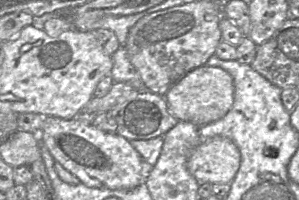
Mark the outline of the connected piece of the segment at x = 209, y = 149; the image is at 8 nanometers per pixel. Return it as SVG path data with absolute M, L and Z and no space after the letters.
M213 137L202 141L190 152L187 167L200 184L230 184L240 163L240 151L231 139Z

